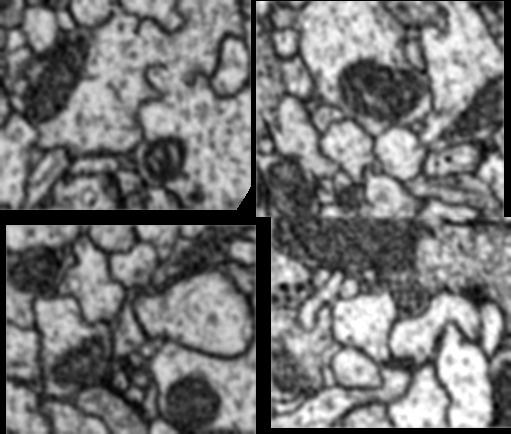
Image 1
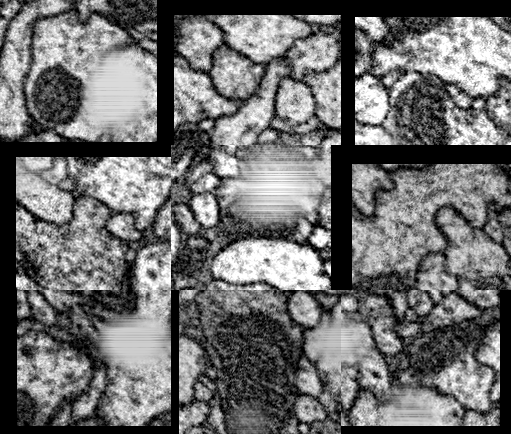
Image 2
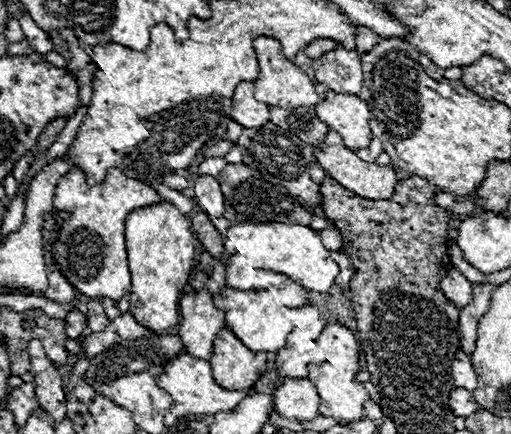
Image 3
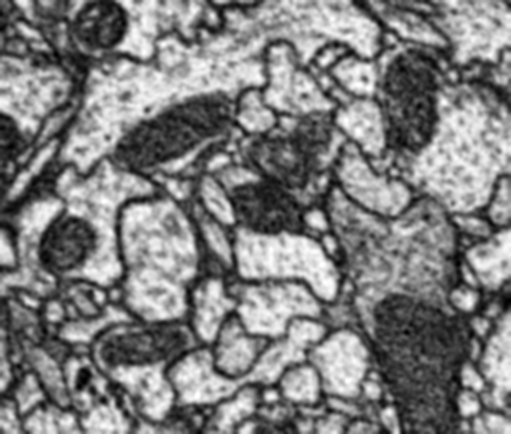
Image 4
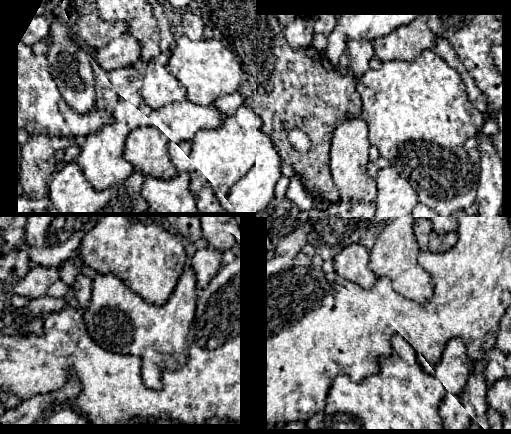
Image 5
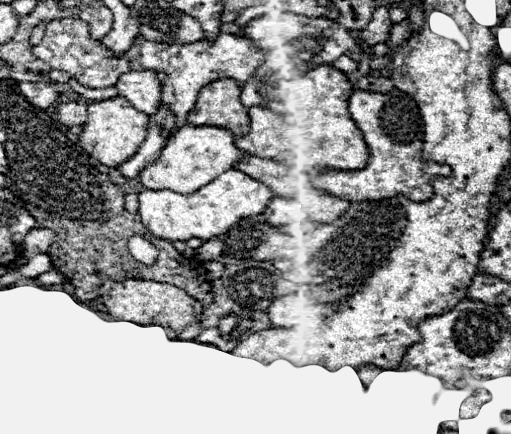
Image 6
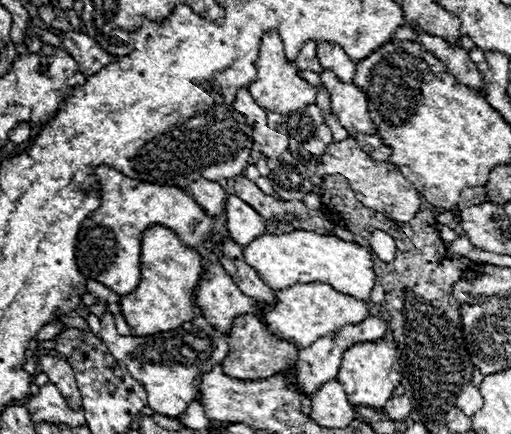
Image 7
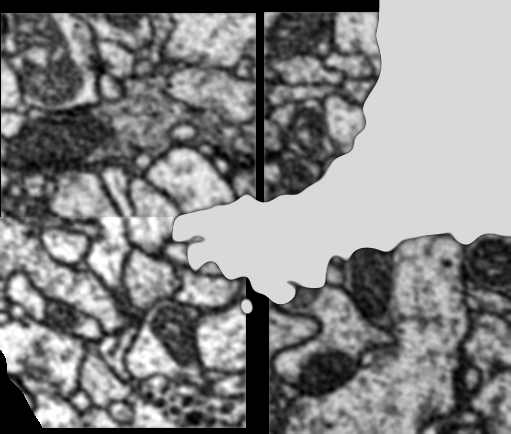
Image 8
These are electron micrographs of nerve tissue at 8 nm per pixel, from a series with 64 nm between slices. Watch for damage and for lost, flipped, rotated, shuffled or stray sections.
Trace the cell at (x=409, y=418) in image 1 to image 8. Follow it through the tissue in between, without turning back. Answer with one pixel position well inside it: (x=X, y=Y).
(x=150, y=218)

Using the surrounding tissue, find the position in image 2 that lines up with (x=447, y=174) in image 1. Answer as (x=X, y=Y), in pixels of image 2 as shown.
(x=505, y=196)

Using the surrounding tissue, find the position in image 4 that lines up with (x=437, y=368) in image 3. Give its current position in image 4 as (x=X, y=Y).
(x=445, y=370)

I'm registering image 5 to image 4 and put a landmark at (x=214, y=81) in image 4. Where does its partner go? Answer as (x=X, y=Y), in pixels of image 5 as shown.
(x=344, y=303)

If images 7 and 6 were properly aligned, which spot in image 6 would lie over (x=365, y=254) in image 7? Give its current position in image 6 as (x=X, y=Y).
(x=154, y=237)

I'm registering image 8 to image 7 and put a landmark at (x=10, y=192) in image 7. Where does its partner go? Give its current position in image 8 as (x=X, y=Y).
(x=419, y=413)

